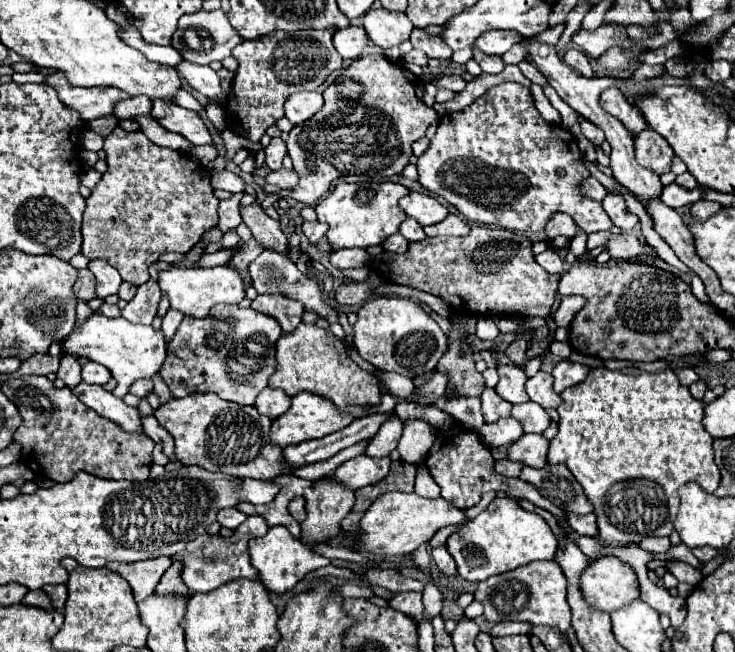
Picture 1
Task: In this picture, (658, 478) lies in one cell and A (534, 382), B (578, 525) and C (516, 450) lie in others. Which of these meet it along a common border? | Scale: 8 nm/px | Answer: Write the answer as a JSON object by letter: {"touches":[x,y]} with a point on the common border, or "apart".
{"A":{"touches":[561,400]},"B":{"touches":[596,523]},"C":{"touches":[547,452]}}

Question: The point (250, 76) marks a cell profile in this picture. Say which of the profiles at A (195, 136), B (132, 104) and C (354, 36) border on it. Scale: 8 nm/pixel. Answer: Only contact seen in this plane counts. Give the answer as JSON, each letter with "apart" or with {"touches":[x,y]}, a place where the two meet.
{"A":"apart","B":"apart","C":{"touches":[335,46]}}

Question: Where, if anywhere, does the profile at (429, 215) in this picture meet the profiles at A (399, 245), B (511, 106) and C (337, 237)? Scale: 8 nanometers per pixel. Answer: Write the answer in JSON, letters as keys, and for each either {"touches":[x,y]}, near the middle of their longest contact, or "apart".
{"A":"apart","B":{"touches":[428,191]},"C":{"touches":[401,206]}}

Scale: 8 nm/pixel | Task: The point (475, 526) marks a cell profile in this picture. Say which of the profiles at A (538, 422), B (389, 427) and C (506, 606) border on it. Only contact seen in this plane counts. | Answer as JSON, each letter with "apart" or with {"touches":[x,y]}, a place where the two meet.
{"A":"apart","B":"apart","C":{"touches":[516,568]}}

